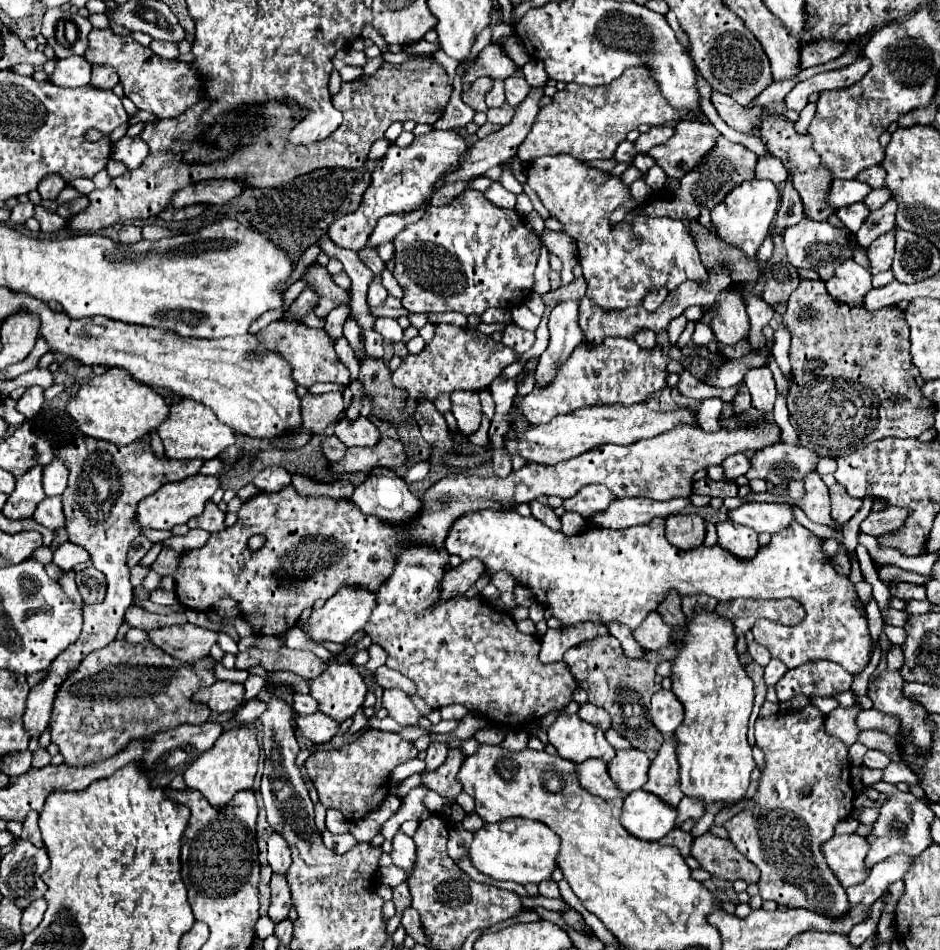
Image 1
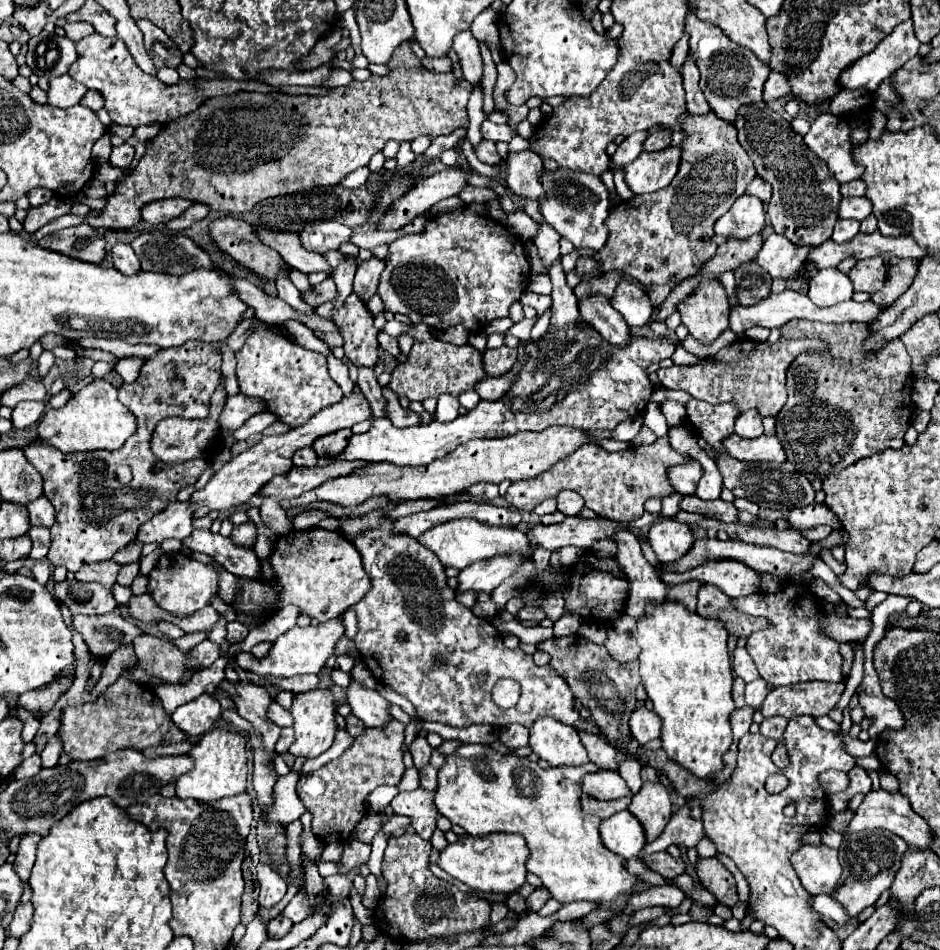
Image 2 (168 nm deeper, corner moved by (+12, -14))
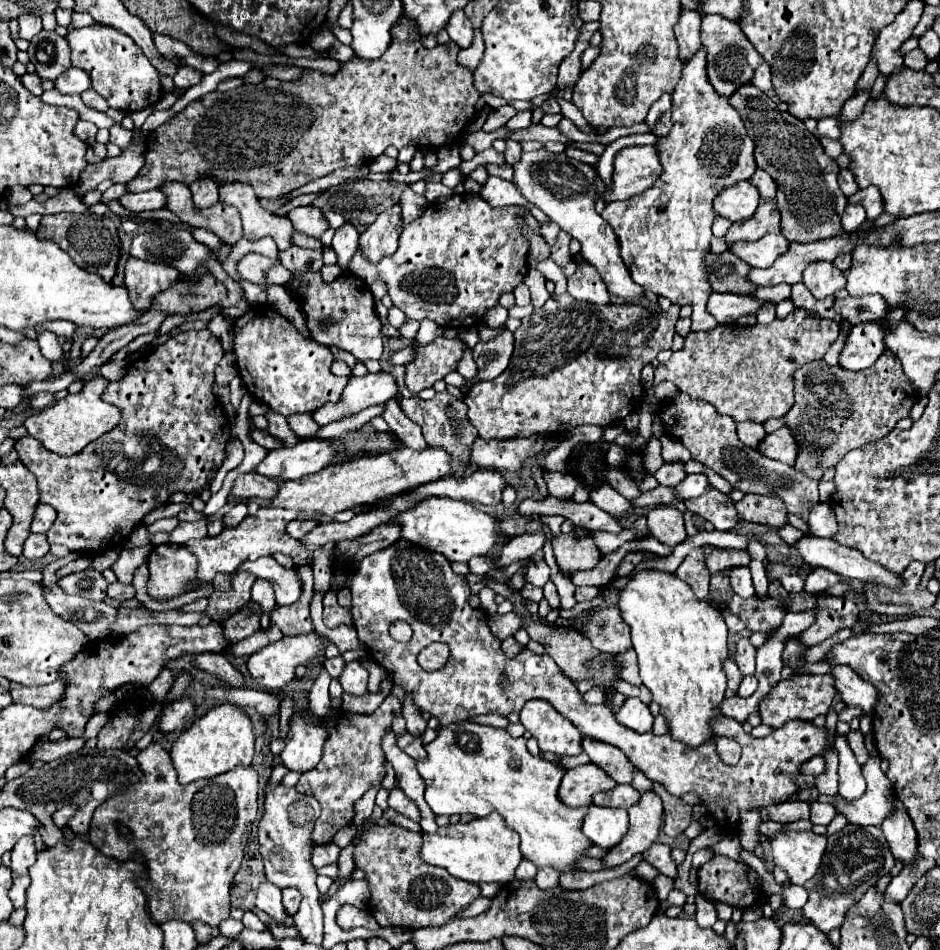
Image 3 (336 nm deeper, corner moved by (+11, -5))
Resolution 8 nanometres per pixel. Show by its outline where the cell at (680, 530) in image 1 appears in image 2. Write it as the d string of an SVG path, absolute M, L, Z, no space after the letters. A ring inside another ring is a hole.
M661 518L649 528L647 540L661 562L673 562L685 556L693 546L693 534L687 524L679 524L671 518Z

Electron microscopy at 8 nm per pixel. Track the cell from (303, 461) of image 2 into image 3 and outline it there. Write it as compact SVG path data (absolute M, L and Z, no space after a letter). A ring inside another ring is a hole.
M268 411L266 417L268 417L268 433L270 433L272 437L280 439L282 445L286 445L286 447L294 447L294 443L300 441L300 437L296 437L294 431L290 429L286 417L282 417L282 415L274 413L274 411Z

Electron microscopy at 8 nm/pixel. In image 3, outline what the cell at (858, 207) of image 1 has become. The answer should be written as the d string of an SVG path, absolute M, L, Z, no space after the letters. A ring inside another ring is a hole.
M848 205L844 215L842 215L842 227L844 231L848 233L854 233L858 231L858 227L866 221L866 213L864 213L864 207L862 205Z

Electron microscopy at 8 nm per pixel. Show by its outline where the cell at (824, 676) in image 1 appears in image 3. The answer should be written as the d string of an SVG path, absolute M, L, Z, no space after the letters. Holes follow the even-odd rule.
M794 673L786 679L782 679L778 685L774 685L770 689L770 693L760 701L760 717L762 723L770 725L770 727L780 727L790 719L804 719L804 721L812 721L818 715L828 713L830 703L834 699L836 691L834 691L834 679L830 679L830 675L808 675L808 673Z

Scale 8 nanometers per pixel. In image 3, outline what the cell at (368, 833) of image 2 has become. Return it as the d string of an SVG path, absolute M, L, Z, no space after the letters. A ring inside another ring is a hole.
M357 834L352 843L341 850L338 859L339 873L338 876L334 879L334 882L340 881L340 879L348 878L352 871L355 869L353 853L357 843L359 842L359 839L360 835Z

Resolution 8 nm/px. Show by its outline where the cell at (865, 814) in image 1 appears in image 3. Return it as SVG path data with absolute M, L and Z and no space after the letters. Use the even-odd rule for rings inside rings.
M870 753L870 759L862 765L862 773L868 783L864 795L850 803L836 803L836 809L844 813L852 825L880 825L896 807L898 797L894 781L882 773L880 757L876 753Z

